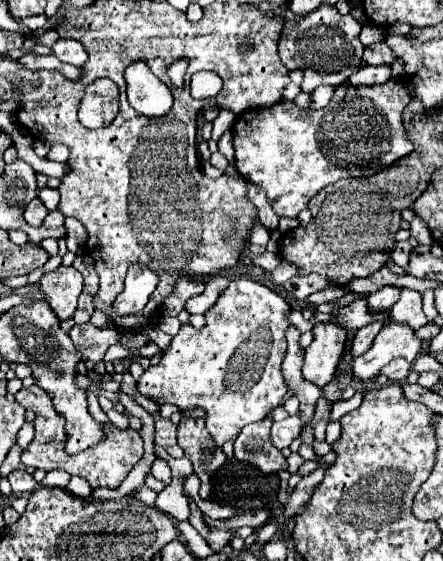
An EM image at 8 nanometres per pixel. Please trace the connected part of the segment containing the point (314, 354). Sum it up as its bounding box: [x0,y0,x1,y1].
[302,322,346,388]

